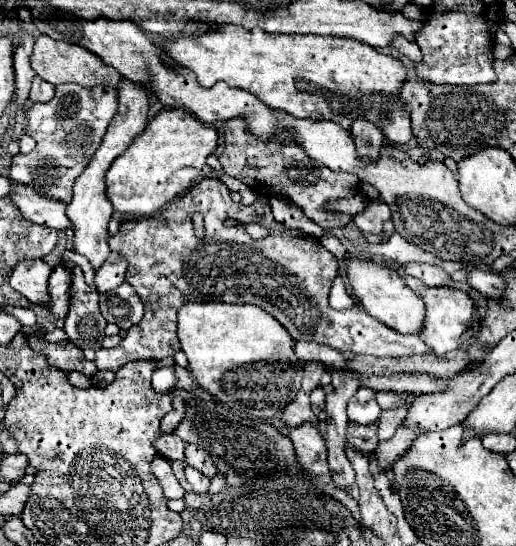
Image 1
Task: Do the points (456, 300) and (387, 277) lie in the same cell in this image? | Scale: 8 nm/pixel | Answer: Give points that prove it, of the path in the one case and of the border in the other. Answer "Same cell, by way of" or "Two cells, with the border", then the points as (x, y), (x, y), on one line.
Two cells, with the border (404, 276), (404, 283), (425, 303), (426, 318), (420, 335)

